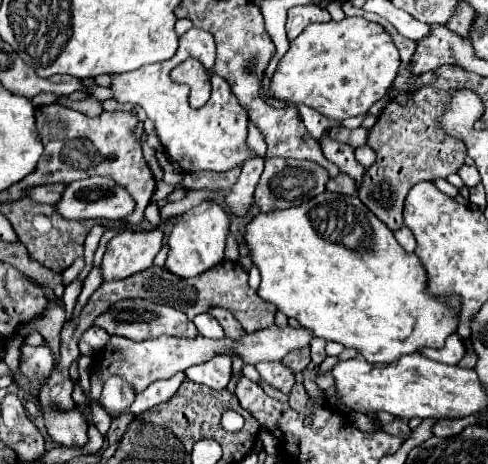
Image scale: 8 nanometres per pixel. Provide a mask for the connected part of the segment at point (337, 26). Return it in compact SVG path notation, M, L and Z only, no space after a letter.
M344 18L340 22L326 24L310 24L296 40L290 42L290 50L280 60L268 94L278 100L290 100L292 104L306 104L320 114L344 120L350 116L360 116L370 110L374 102L378 102L394 82L400 68L400 54L394 46L390 34L376 22L368 22L366 18Z

